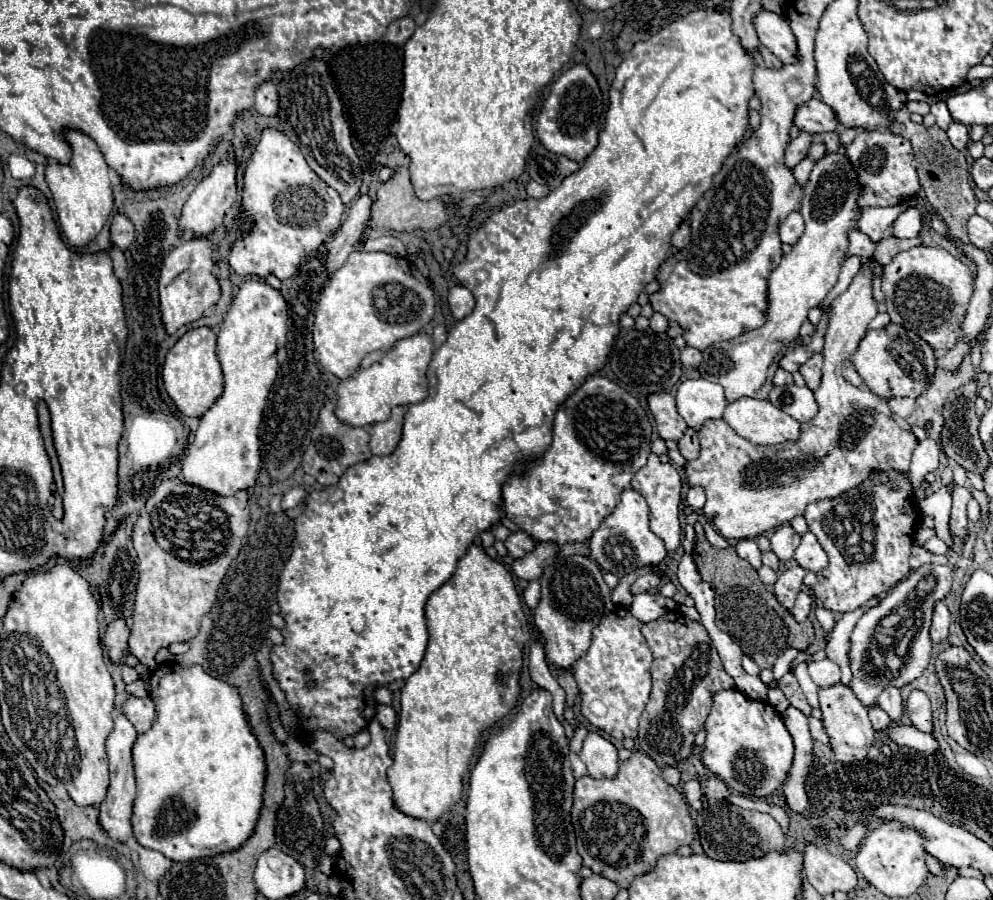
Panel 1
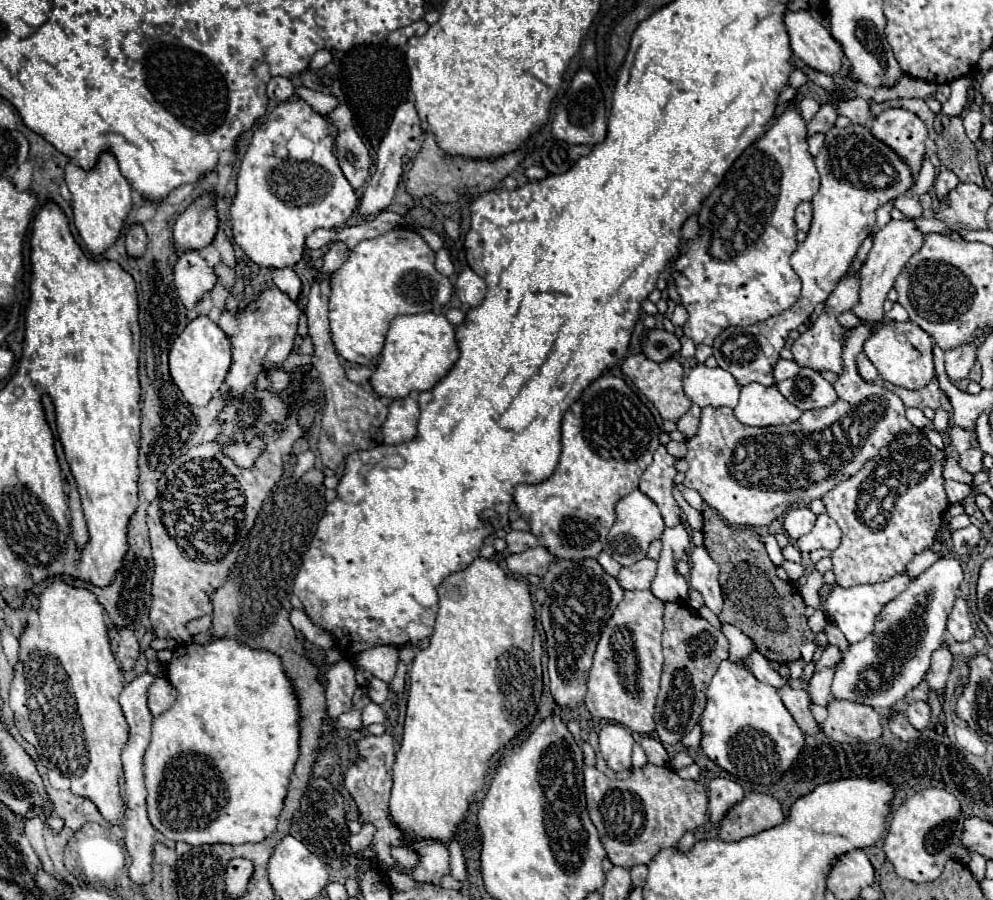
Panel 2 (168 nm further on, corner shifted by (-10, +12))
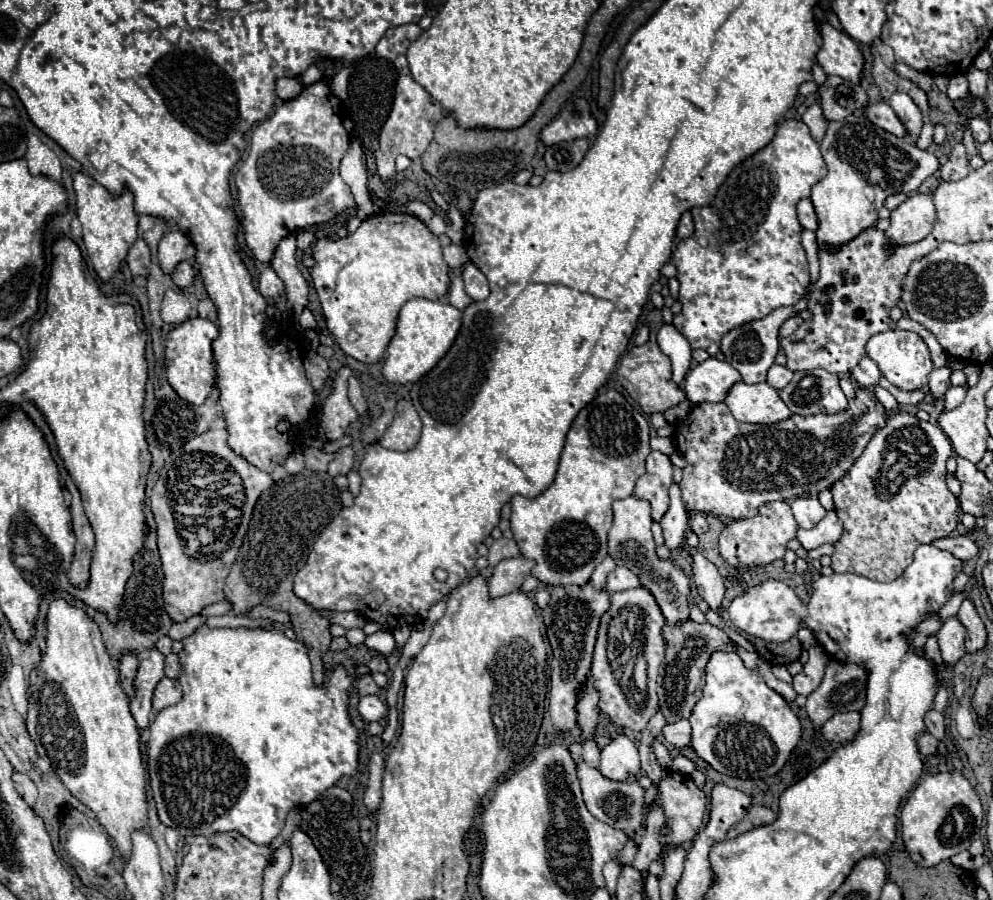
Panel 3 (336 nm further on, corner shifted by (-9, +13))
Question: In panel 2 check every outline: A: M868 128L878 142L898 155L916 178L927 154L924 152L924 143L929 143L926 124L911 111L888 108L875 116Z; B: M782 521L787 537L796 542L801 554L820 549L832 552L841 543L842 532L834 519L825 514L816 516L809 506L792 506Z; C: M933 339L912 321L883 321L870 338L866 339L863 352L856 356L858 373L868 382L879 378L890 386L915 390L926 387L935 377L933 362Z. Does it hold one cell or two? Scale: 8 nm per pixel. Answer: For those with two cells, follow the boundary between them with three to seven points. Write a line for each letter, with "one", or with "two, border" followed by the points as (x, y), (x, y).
A: one
B: two, border (817, 516), (811, 529), (794, 541)
C: two, border (863, 352), (876, 369), (879, 377)

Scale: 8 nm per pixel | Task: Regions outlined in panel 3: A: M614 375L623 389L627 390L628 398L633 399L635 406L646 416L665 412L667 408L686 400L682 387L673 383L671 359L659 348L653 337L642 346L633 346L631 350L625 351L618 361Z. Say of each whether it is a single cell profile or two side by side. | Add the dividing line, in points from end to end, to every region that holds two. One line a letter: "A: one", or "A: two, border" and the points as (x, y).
A: one

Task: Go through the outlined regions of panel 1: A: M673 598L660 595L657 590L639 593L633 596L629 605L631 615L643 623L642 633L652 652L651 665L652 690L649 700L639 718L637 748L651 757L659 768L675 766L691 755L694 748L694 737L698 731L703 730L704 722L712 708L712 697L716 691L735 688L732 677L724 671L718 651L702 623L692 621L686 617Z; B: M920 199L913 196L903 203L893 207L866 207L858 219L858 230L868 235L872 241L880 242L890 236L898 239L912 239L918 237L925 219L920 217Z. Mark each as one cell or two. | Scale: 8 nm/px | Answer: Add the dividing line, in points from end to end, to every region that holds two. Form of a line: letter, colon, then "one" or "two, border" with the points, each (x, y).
A: two, border (677, 610), (668, 611), (643, 624)
B: two, border (917, 206), (908, 206), (893, 221), (893, 235)

